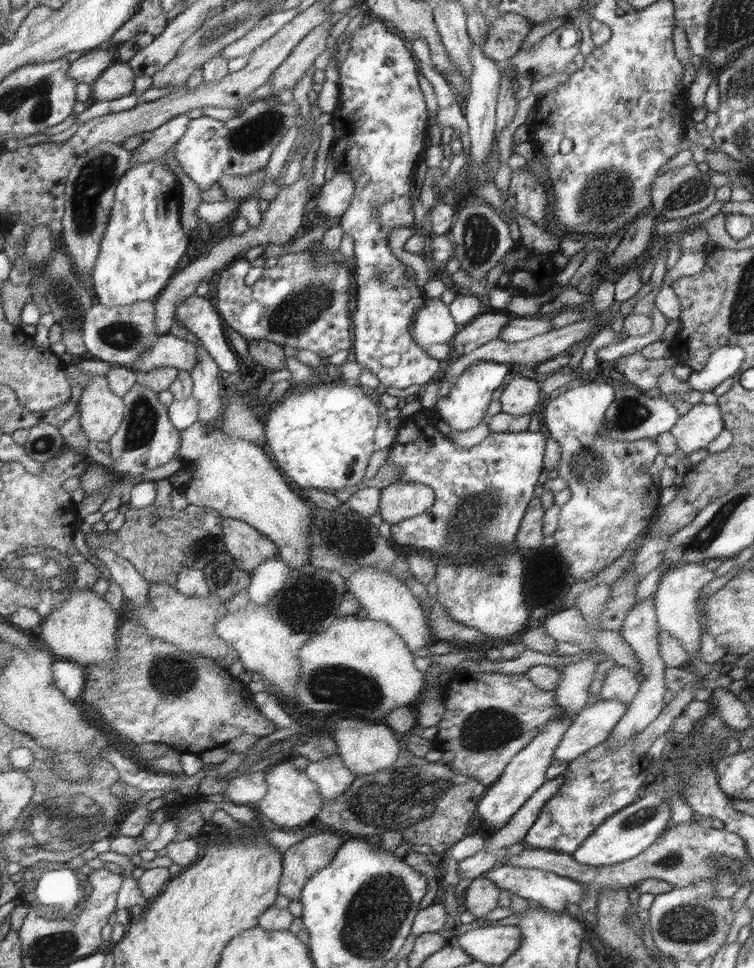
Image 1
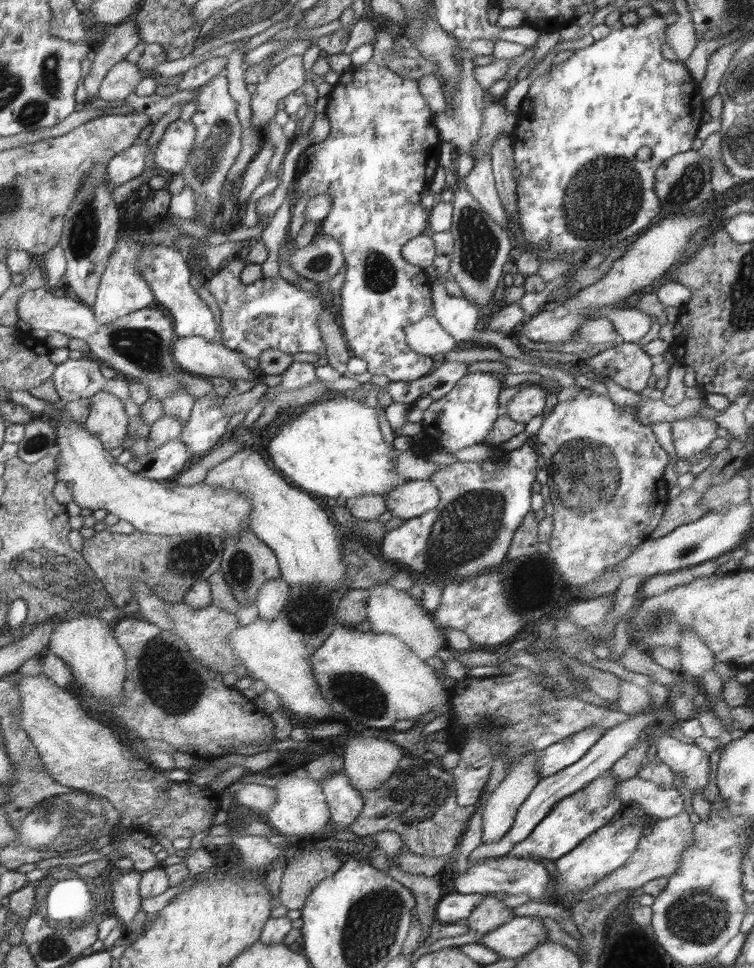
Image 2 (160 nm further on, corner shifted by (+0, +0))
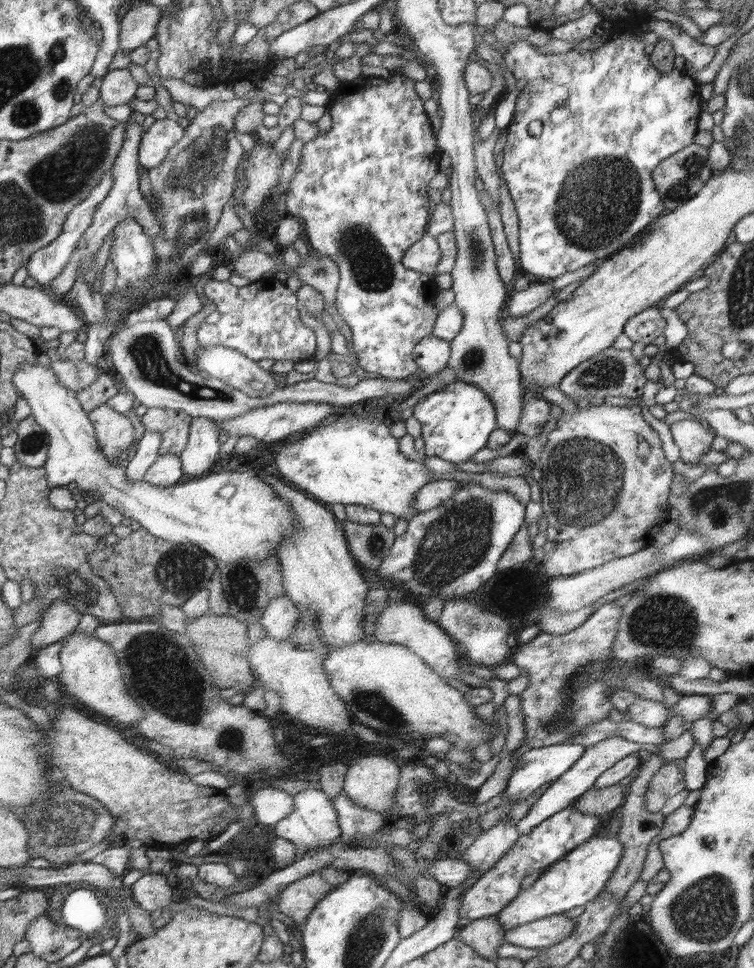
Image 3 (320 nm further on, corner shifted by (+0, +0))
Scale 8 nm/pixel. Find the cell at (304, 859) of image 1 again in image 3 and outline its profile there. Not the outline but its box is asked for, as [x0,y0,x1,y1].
[278,866,350,927]

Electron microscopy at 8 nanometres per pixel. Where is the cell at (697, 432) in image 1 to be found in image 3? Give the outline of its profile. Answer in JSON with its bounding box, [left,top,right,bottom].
[670,420,715,464]

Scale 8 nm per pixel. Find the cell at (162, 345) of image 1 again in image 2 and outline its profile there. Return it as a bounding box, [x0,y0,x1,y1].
[171,337,260,381]

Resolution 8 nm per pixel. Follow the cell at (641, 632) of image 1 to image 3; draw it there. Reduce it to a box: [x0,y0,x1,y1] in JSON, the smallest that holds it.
[516,736,640,835]

